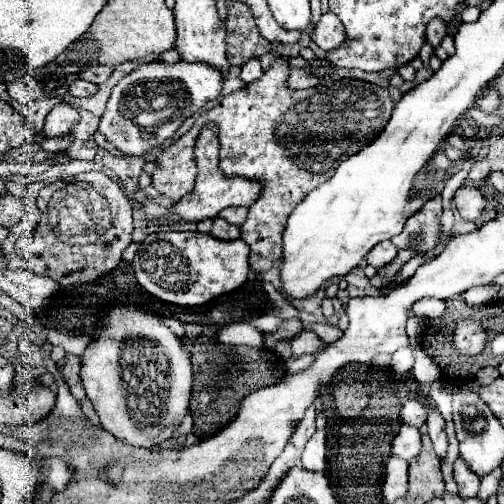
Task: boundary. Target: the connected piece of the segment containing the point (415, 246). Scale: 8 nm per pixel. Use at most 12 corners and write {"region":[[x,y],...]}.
{"region":[[434,196],[392,244],[432,250],[438,236],[442,196]]}

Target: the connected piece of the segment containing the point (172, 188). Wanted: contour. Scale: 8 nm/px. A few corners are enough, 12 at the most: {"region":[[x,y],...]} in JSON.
{"region":[[200,124],[158,156],[152,186],[172,202],[192,192]]}

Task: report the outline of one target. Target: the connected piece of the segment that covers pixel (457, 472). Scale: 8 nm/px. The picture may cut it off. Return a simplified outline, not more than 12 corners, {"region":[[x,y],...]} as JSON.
{"region":[[460,458],[454,462],[454,480],[460,496],[474,498],[480,478],[468,472]]}

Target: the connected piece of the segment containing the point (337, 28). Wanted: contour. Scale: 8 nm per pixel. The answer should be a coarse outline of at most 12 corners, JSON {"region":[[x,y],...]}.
{"region":[[322,14],[312,40],[322,50],[340,48],[346,32],[338,16]]}

